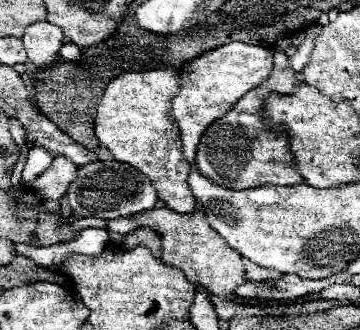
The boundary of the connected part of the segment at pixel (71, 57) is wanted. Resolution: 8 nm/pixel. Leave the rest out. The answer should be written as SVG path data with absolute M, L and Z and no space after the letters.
M64 43L62 49L60 49L60 55L62 55L66 61L78 61L78 59L80 59L80 47L74 45L74 43Z

